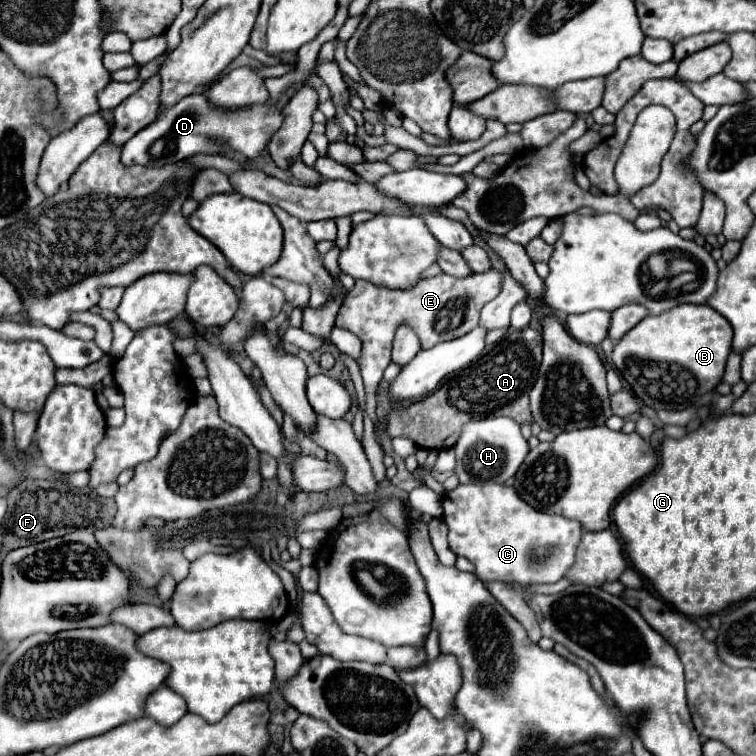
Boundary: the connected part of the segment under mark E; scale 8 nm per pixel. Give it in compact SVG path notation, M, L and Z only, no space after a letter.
M491 269L487 273L475 273L465 279L441 273L437 277L421 279L411 291L391 291L359 279L355 287L345 295L335 325L349 329L361 339L361 355L357 359L357 365L361 369L361 377L365 383L365 413L374 422L376 439L380 445L382 430L376 415L377 387L379 381L383 379L385 367L389 365L391 339L395 331L401 325L411 327L421 341L421 349L431 349L441 341L457 339L479 325L479 311L487 301L497 297L499 285L501 285L499 273Z

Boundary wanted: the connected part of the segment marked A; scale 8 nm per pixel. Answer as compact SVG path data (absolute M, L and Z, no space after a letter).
M525 327L519 331L511 331L501 343L493 347L493 351L485 353L471 367L461 373L449 377L437 391L433 391L427 399L411 403L409 407L393 409L387 415L385 431L393 437L407 437L421 449L451 449L455 445L455 437L459 437L459 429L463 423L471 419L483 417L499 417L507 415L519 423L531 419L529 409L529 391L535 385L537 369L541 365L541 345L543 337L539 331Z

